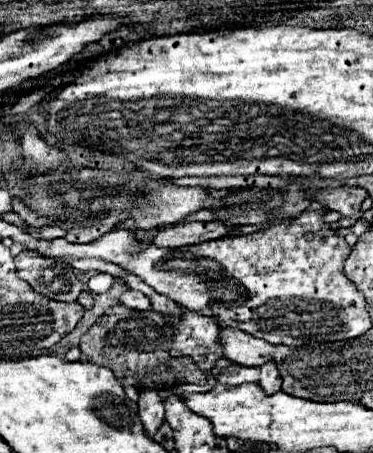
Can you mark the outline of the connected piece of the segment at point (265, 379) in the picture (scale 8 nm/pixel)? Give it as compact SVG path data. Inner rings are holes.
M266 362L260 370L262 372L260 372L260 382L258 384L264 388L264 392L266 394L278 392L280 386L282 386L282 378L280 378L280 374L276 370L276 362Z

